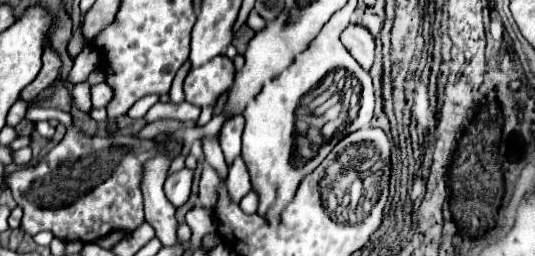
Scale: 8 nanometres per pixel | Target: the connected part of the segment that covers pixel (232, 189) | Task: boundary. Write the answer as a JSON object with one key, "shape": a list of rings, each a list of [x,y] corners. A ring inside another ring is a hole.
{"shape":[[[238,156],[234,162],[232,162],[232,166],[230,166],[230,170],[228,170],[228,180],[226,180],[226,184],[228,184],[228,192],[230,192],[230,198],[234,200],[234,202],[240,202],[248,192],[250,192],[250,174],[248,174],[248,170],[246,170],[246,164],[242,162],[242,156]]]}

